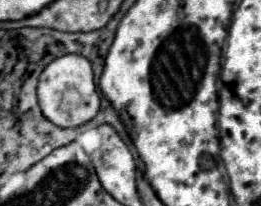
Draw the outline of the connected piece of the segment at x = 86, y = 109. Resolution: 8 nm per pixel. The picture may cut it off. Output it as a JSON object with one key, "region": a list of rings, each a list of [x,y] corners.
{"region":[[[65,54],[49,62],[39,76],[37,96],[43,116],[61,128],[77,128],[93,120],[99,112],[99,102],[101,102],[95,88],[91,64],[81,54]]]}

